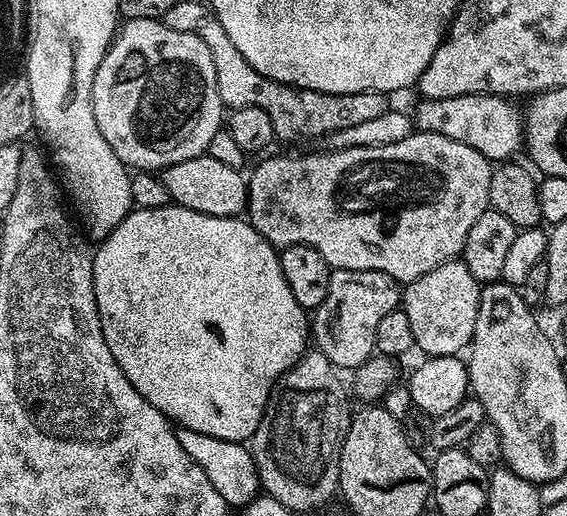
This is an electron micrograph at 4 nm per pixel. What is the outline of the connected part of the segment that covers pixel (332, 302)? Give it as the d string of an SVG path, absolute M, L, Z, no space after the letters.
M334 269L329 274L327 299L311 317L311 337L316 348L338 370L356 371L375 353L375 331L379 322L398 308L403 296L402 286L383 271L351 271Z

